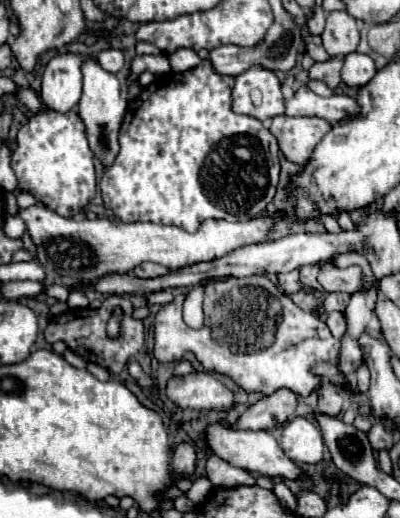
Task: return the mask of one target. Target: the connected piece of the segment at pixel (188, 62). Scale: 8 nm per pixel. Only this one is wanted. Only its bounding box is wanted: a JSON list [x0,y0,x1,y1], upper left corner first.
[169,47,199,71]

